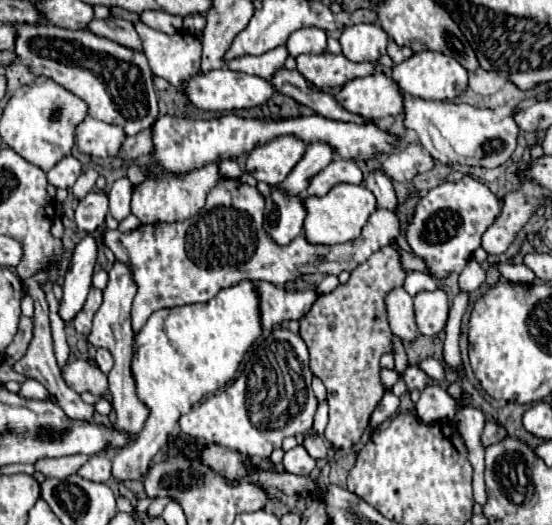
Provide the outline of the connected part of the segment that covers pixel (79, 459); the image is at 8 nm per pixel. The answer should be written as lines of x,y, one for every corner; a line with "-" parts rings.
74,454
74,456
62,456
62,458
44,458
38,460
34,466
36,470
46,478
66,478
78,472
78,468
88,460
86,454

